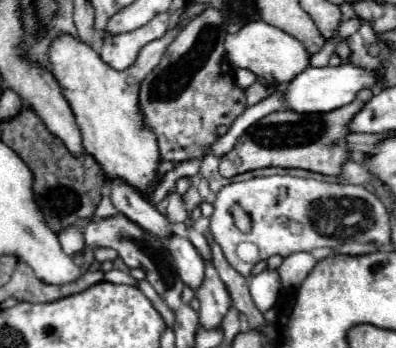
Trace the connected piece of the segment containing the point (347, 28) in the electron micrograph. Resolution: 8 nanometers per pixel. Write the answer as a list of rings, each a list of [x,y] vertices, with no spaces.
[[[359,17],[357,19],[349,19],[349,21],[343,21],[341,27],[339,27],[339,35],[341,37],[351,37],[359,27],[361,27],[361,19]]]

